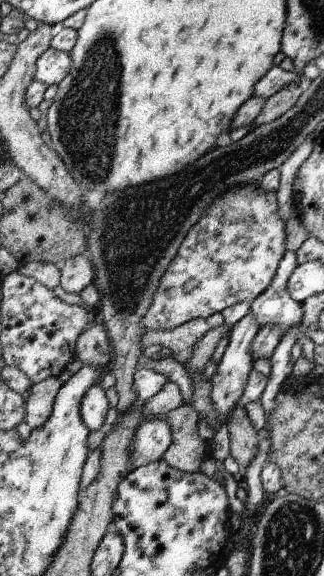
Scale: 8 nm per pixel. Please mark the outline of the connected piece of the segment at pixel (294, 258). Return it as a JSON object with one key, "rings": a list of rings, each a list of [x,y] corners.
{"rings":[[[291,250],[286,252],[278,265],[277,276],[273,278],[273,282],[270,282],[270,286],[251,302],[250,310],[260,329],[272,324],[272,326],[278,326],[284,336],[290,328],[294,328],[298,322],[301,322],[302,303],[292,300],[286,290],[290,275],[300,261],[296,252]]]}

